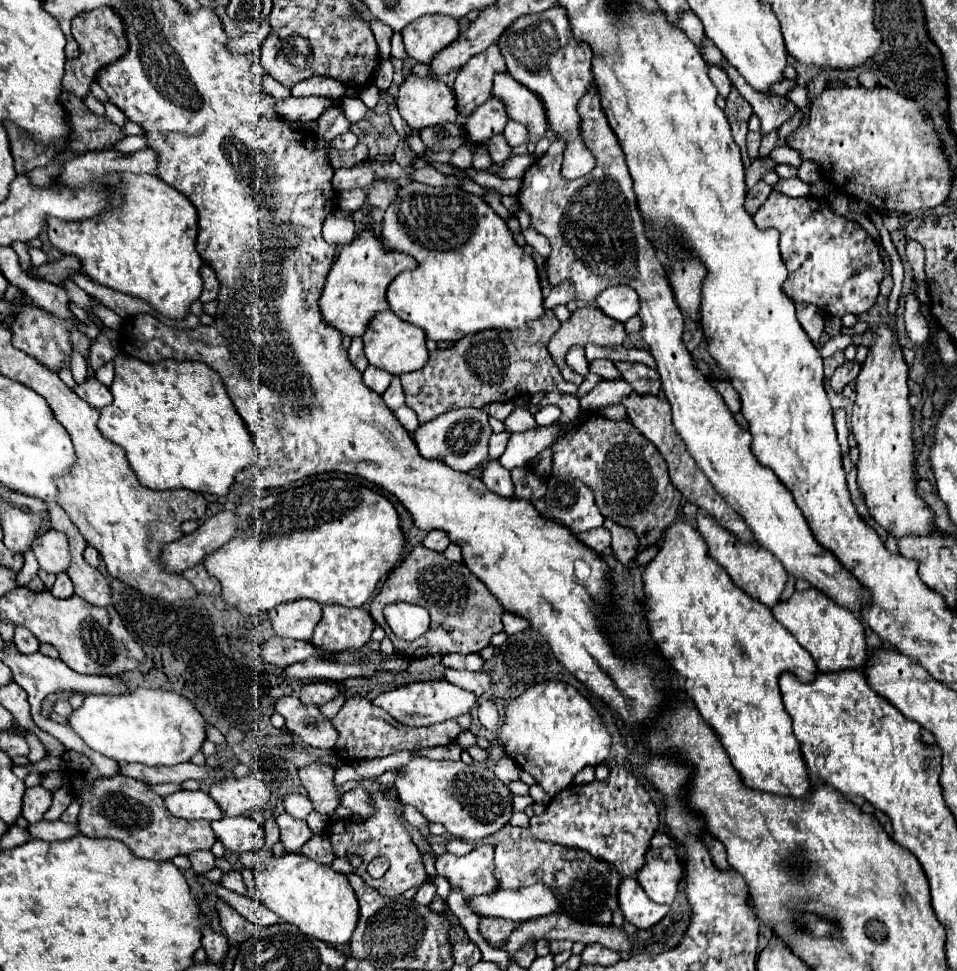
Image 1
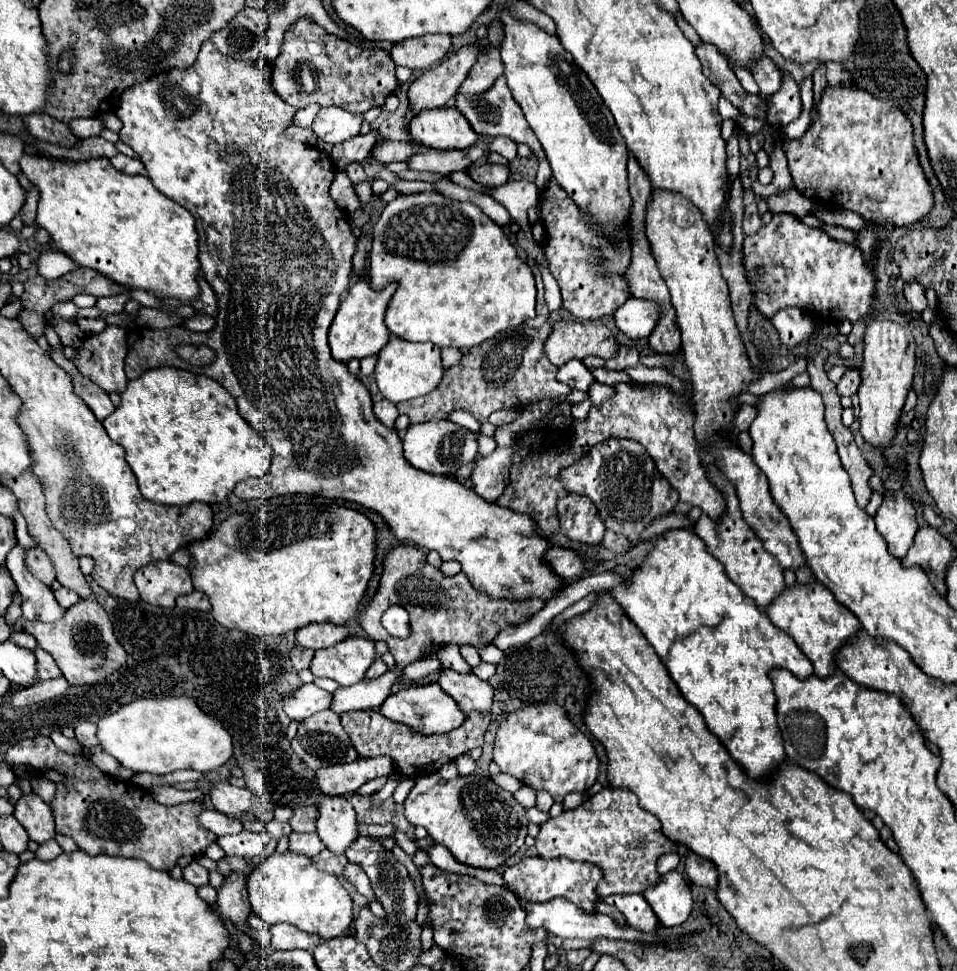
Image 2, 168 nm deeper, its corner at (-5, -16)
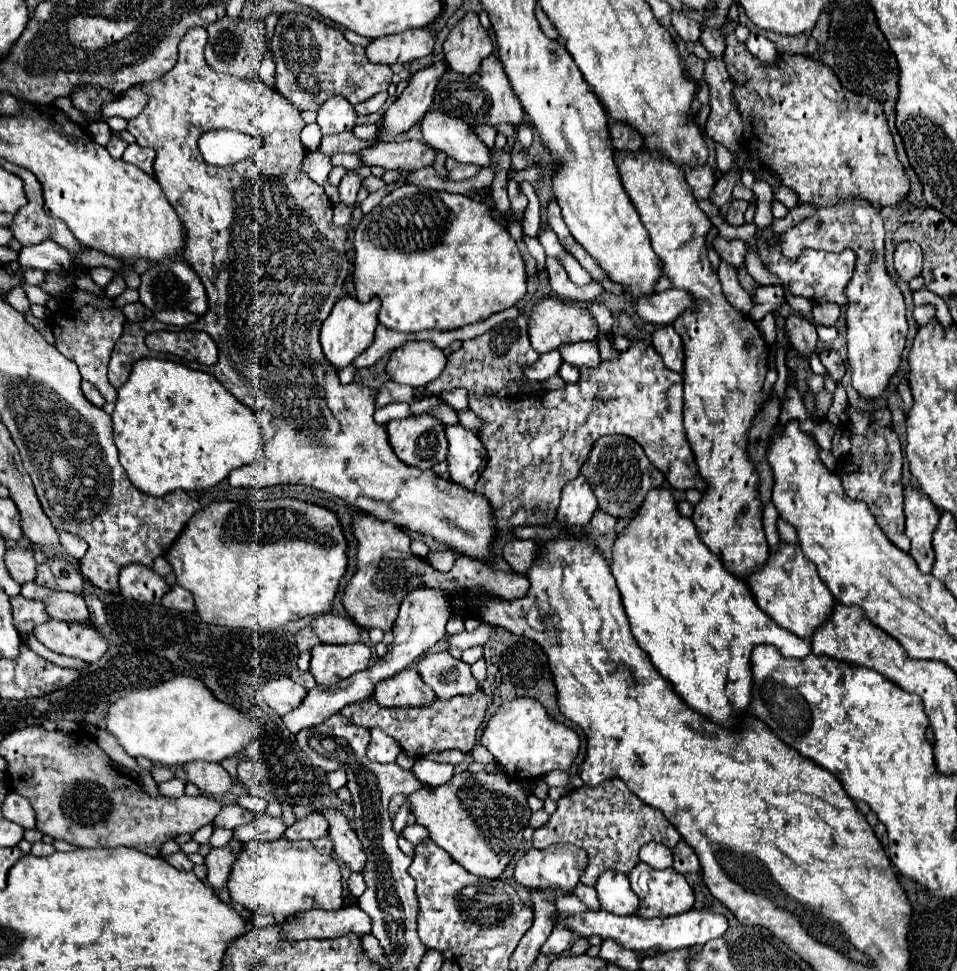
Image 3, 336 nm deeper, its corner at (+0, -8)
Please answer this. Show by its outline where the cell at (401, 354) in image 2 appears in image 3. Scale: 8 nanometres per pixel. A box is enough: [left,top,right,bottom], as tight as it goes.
[386,342,446,388]

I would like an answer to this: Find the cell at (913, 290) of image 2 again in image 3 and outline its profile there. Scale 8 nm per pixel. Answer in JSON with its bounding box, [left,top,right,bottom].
[894,242,922,280]

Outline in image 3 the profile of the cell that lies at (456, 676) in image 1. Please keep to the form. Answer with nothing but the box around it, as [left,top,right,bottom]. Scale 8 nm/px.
[416,650,478,698]

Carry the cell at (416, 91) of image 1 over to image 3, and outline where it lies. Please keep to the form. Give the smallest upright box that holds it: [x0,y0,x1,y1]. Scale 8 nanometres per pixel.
[422,112,492,168]

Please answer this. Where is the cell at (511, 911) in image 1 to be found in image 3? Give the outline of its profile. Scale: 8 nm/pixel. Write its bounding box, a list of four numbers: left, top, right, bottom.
[564,910,728,952]

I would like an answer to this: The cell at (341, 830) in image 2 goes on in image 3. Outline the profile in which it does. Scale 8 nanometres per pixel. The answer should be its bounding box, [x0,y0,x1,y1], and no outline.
[324,810,366,874]

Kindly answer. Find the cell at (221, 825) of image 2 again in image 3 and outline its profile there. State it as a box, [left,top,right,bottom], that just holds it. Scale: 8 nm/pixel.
[214,804,256,830]

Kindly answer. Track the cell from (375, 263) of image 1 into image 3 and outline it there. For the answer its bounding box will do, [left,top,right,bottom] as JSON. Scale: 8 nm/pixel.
[320,296,380,370]

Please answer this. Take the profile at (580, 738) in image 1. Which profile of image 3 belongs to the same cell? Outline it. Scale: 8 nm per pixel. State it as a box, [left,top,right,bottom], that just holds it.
[480,698,580,780]

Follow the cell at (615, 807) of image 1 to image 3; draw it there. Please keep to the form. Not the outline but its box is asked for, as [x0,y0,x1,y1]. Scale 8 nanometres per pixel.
[532,778,680,886]

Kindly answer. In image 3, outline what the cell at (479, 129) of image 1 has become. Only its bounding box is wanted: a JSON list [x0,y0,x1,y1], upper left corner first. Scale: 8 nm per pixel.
[358,140,434,170]

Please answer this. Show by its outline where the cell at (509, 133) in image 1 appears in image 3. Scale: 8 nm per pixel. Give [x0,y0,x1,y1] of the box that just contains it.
[474,124,496,148]

